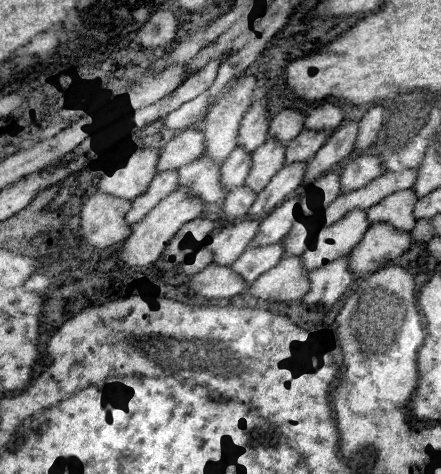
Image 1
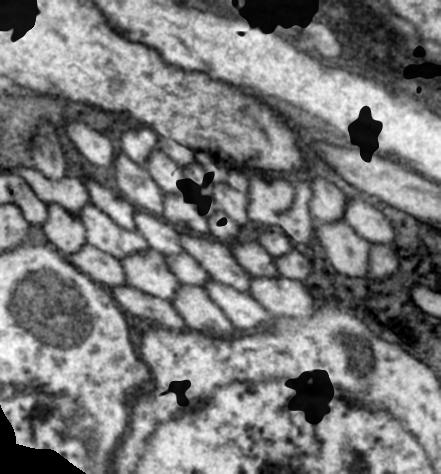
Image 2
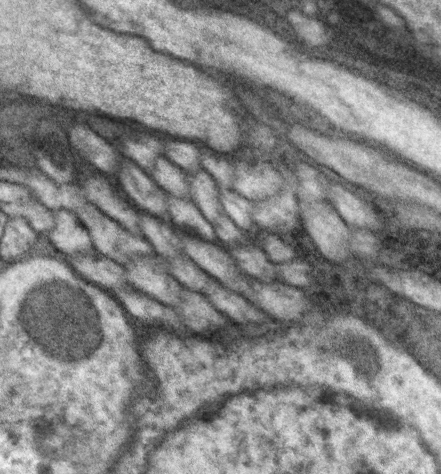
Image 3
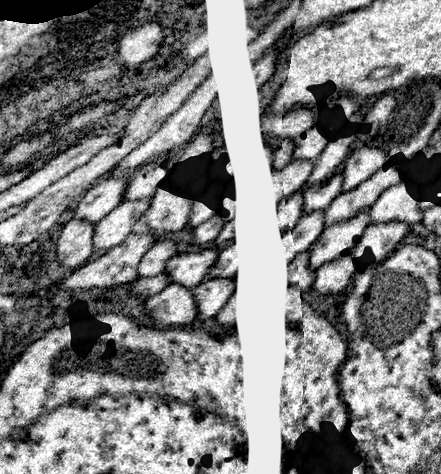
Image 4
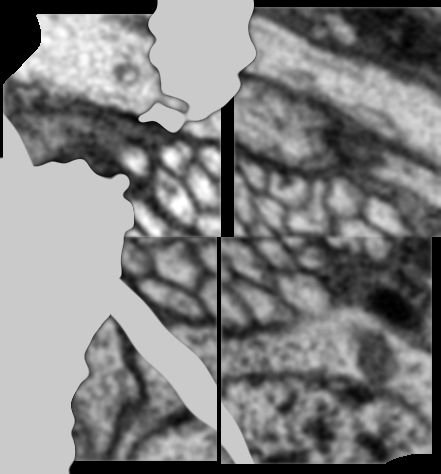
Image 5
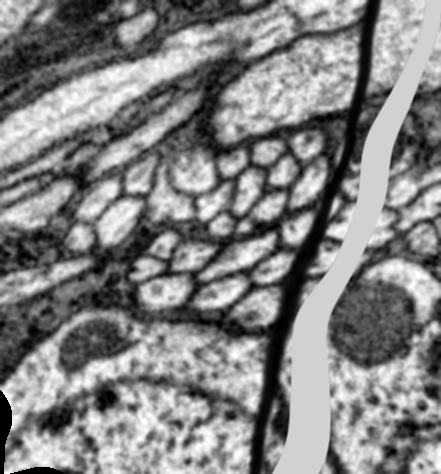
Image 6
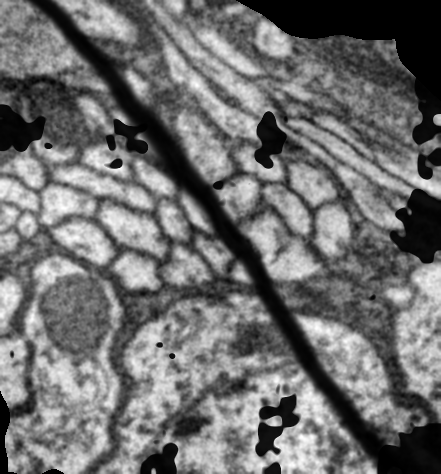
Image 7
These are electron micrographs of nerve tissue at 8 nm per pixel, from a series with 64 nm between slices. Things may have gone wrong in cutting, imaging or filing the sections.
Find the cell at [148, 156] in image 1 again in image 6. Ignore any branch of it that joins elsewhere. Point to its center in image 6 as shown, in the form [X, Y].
[93, 206]

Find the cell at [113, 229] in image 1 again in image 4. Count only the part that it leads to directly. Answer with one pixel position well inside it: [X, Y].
[75, 246]

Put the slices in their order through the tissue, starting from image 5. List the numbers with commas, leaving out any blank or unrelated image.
5, 2, 3, 6, 4, 7, 1

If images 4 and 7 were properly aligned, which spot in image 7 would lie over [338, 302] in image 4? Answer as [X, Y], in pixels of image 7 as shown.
[138, 306]

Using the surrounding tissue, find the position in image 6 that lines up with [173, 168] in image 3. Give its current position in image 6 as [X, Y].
[273, 169]

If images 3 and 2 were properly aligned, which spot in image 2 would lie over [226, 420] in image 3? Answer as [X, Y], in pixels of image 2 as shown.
[216, 411]

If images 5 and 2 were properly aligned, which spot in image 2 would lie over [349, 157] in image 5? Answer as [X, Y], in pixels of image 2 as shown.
[337, 166]

